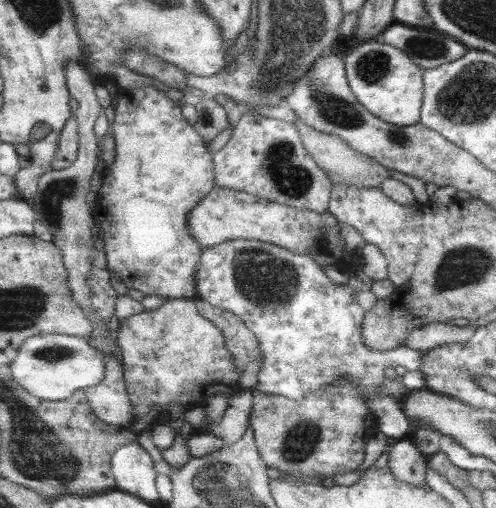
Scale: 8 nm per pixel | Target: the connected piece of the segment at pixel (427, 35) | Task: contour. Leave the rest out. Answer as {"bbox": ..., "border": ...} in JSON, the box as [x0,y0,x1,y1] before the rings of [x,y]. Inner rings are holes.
{"bbox":[373,21,469,69],"border":[[[396,21],[373,41],[401,49],[422,69],[434,69],[440,64],[454,61],[464,56],[469,49],[433,25],[411,27]]]}

